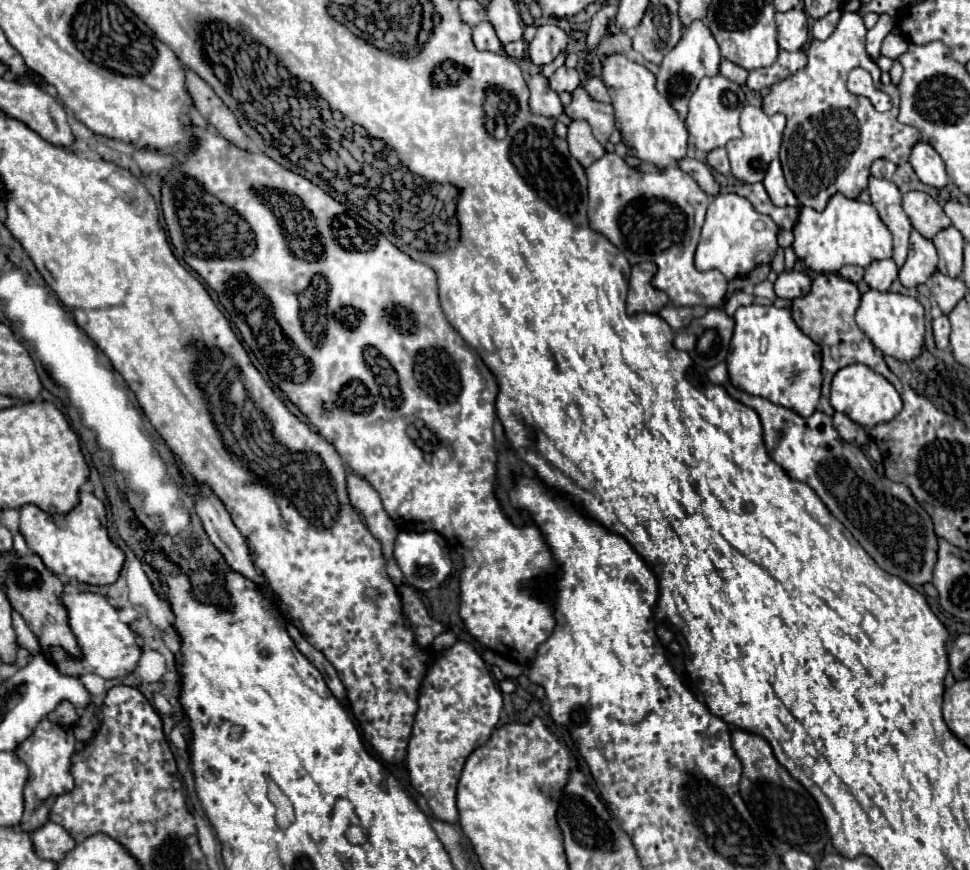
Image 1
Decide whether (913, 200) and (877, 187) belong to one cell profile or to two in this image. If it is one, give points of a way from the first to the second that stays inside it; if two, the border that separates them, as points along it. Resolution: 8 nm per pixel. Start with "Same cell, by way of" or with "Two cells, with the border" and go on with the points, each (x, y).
Two cells, with the border (903, 191), (903, 208), (906, 212), (906, 215), (908, 215), (910, 221), (912, 222), (913, 230)

